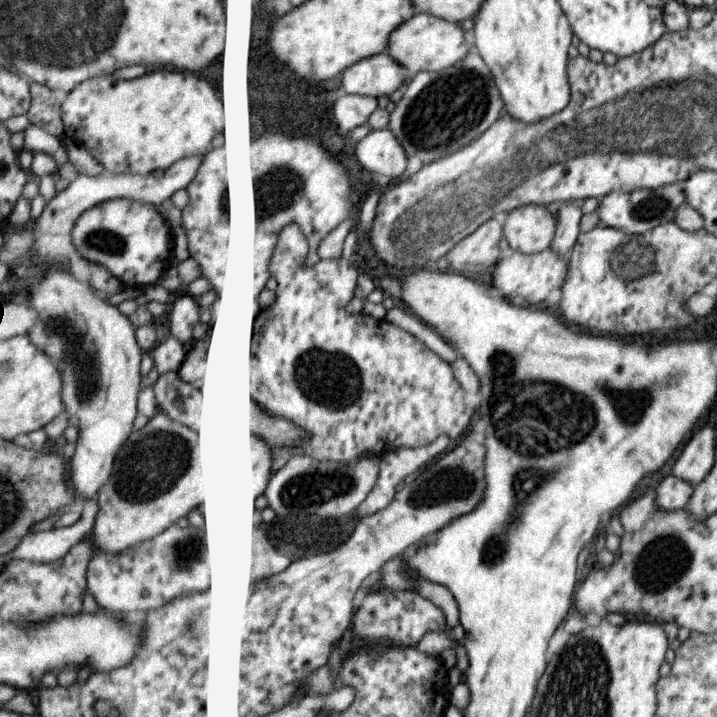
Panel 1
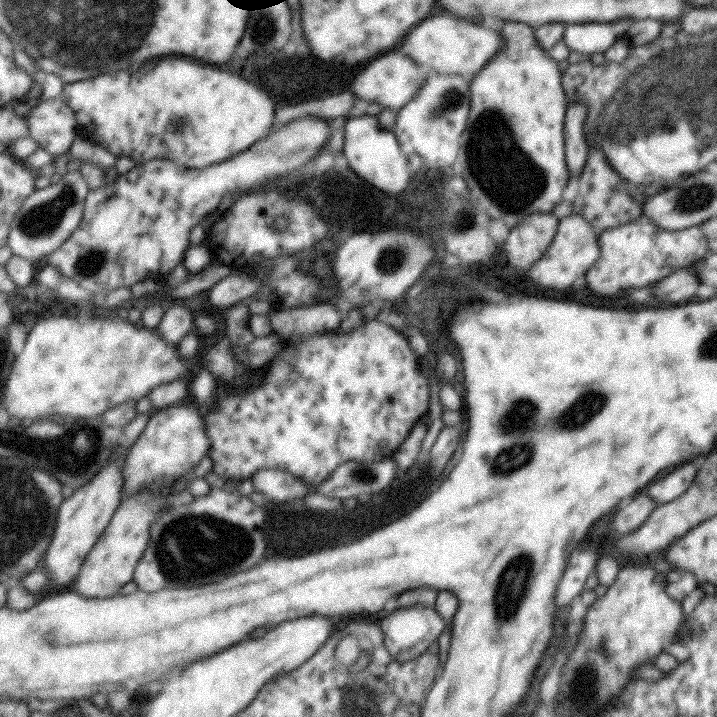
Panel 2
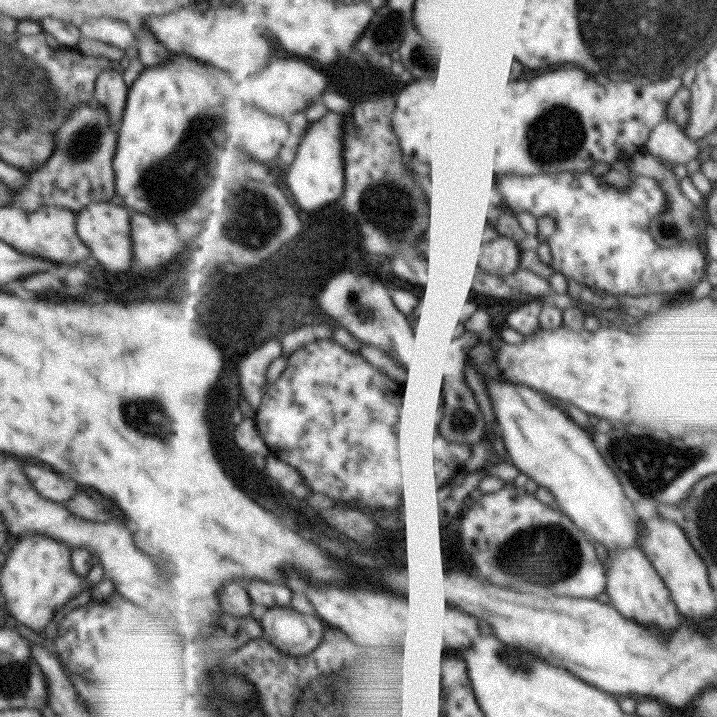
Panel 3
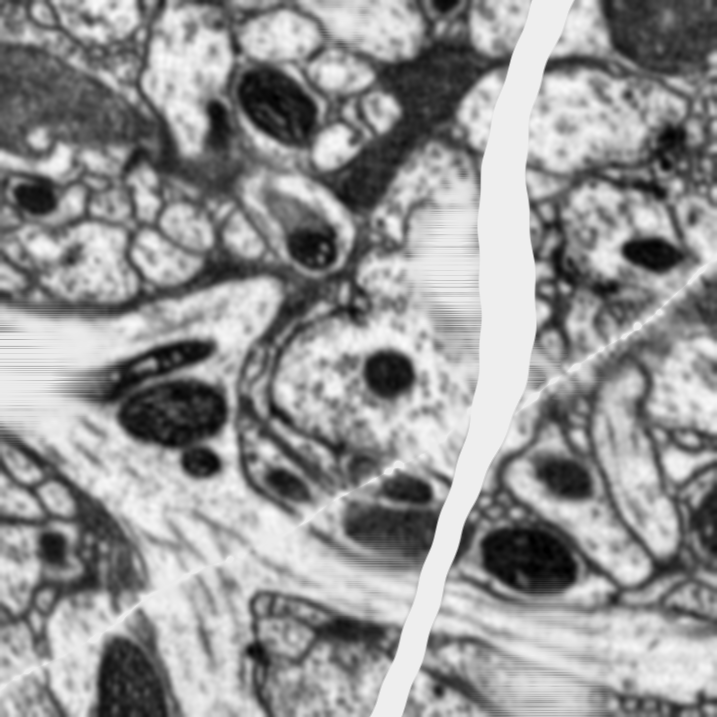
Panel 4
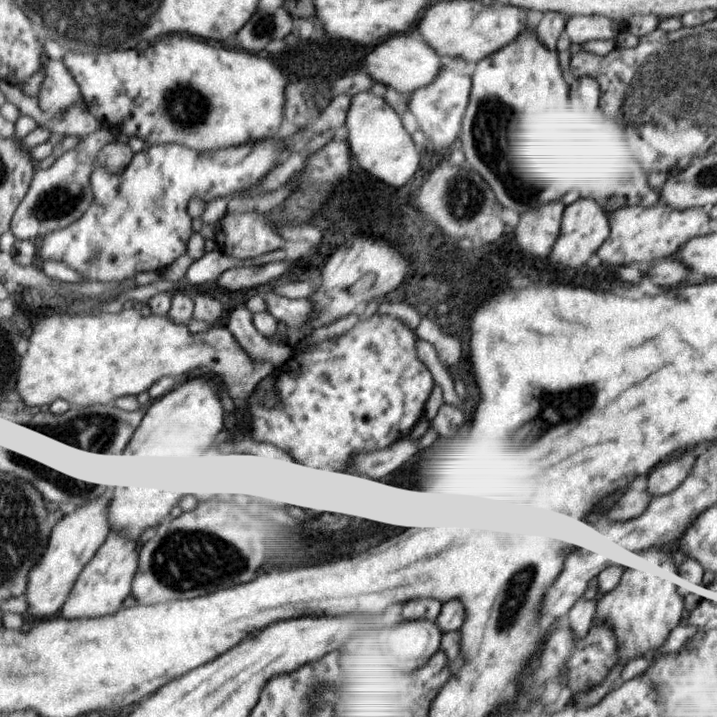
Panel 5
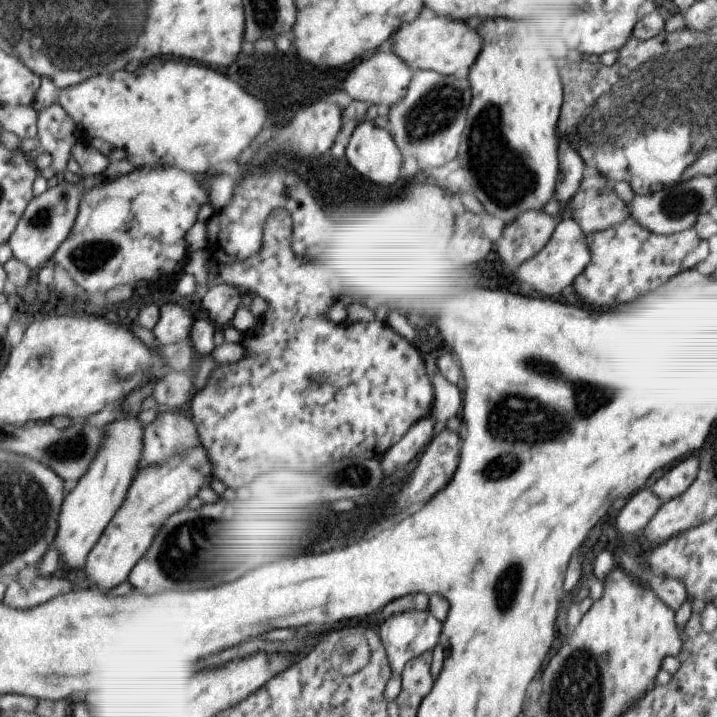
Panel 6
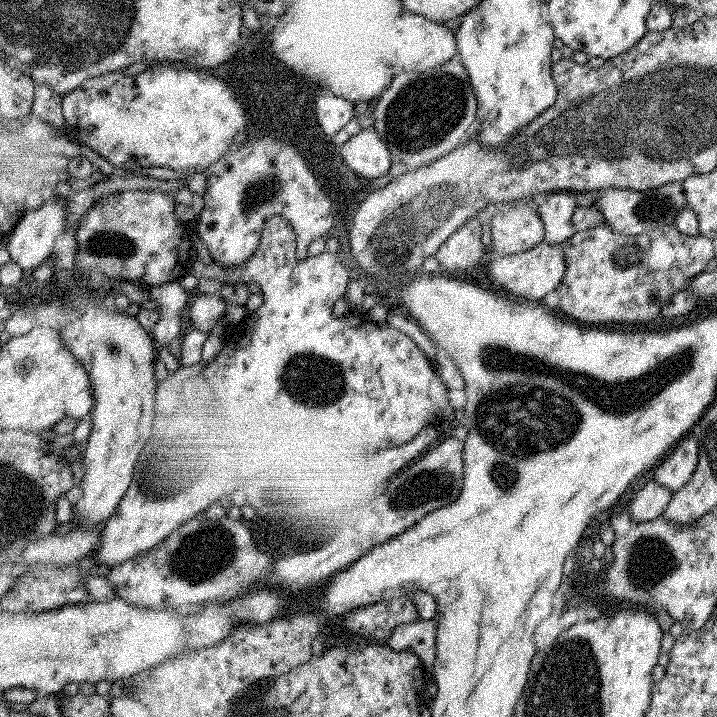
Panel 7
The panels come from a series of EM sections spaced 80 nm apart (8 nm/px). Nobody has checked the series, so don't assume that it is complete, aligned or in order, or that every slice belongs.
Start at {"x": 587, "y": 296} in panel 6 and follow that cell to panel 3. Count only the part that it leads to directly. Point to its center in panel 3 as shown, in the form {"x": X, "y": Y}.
{"x": 49, "y": 234}

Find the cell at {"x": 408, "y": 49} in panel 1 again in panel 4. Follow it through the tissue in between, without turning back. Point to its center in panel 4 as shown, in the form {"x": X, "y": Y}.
{"x": 281, "y": 35}

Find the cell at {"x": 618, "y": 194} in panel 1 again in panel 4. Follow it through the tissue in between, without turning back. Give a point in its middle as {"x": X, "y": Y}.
{"x": 37, "y": 202}

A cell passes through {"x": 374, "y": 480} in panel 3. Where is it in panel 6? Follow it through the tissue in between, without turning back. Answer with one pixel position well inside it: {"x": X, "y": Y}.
{"x": 312, "y": 391}

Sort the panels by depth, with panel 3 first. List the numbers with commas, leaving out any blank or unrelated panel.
3, 5, 2, 6, 4, 7, 1

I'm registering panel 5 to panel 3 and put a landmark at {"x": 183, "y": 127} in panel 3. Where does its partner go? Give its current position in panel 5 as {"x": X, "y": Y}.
{"x": 518, "y": 120}

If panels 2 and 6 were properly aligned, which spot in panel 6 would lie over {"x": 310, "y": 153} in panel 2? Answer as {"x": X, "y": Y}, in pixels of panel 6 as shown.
{"x": 310, "y": 153}

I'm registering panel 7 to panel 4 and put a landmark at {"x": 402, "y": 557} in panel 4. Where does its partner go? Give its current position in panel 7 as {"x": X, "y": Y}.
{"x": 297, "y": 556}

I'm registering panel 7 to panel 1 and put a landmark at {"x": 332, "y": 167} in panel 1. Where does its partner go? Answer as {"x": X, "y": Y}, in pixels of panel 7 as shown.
{"x": 316, "y": 167}

